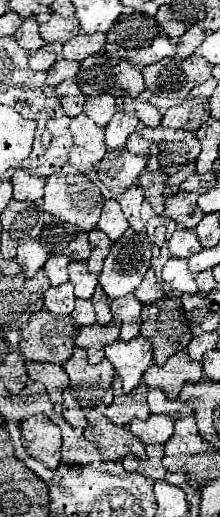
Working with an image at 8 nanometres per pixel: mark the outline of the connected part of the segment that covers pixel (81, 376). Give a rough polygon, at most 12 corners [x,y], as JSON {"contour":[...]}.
{"contour":[[75,349],[63,365],[71,395],[85,409],[113,401],[115,369],[107,359],[87,363]]}

